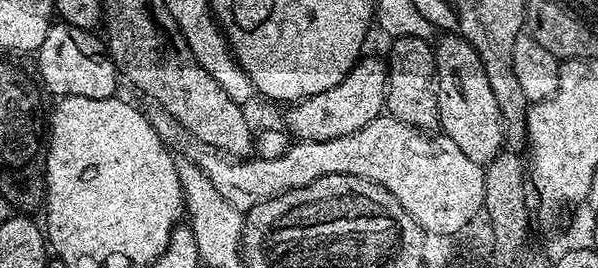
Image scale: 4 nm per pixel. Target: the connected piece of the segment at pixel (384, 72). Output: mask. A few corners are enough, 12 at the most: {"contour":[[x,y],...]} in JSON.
{"contour":[[366,54],[290,106],[297,141],[359,133],[385,111],[389,65]]}

